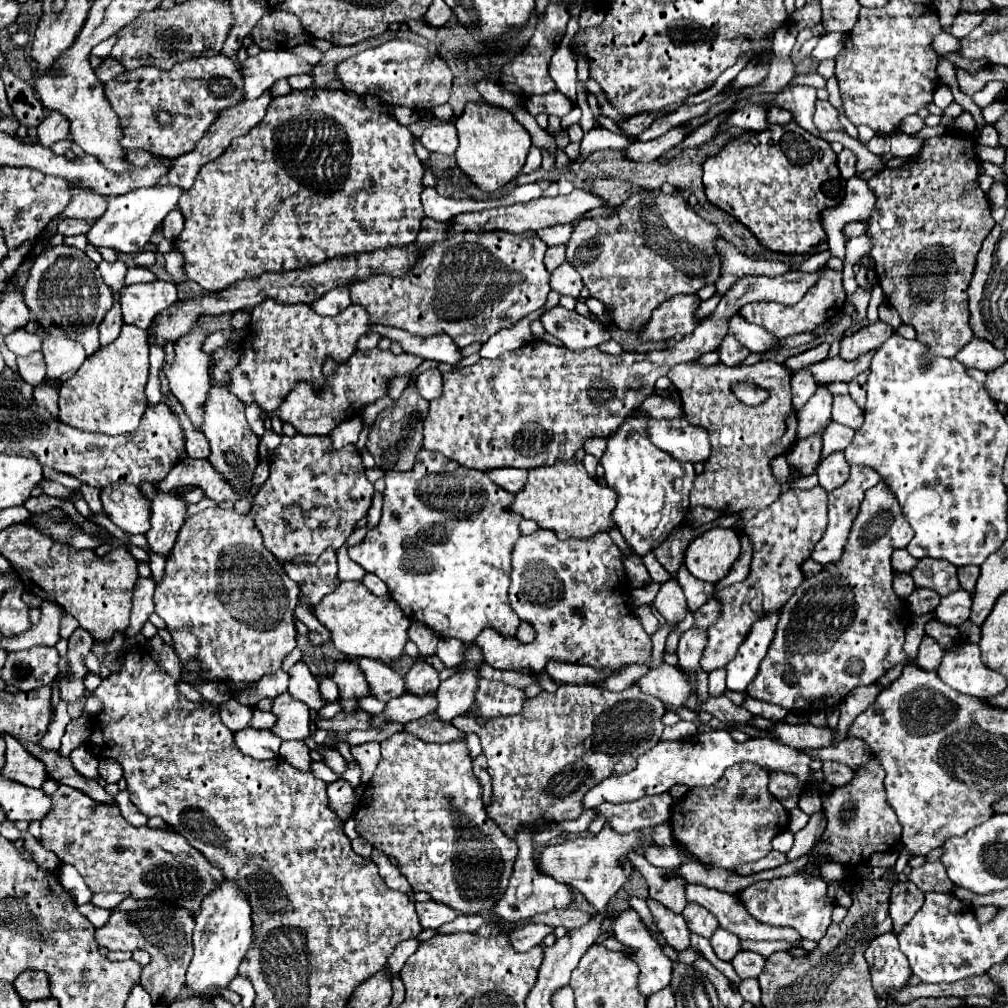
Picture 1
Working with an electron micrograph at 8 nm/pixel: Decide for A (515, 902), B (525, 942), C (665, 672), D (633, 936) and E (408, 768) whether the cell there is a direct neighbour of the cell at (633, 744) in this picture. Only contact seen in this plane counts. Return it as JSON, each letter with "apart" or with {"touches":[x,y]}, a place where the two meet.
{"A":{"touches":[520,826]},"B":"apart","C":{"touches":[650,694]},"D":"apart","E":{"touches":[497,824]}}

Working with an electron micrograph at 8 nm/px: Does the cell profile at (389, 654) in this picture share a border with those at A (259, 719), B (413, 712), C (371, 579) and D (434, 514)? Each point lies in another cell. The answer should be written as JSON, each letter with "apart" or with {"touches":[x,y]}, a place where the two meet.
{"A":"apart","B":"apart","C":{"touches":[372,591]},"D":{"touches":[399,606]}}

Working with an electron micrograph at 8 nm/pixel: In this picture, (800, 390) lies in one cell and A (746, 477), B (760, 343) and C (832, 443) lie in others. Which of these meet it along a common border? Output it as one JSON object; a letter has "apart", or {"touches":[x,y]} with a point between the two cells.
{"A":{"touches":[791,393]},"B":"apart","C":"apart"}

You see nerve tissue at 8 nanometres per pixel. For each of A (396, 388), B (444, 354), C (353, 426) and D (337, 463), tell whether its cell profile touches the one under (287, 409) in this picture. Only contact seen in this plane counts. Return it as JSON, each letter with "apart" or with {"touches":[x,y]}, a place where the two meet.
{"A":{"touches":[393,379]},"B":{"touches":[413,355]},"C":{"touches":[344,419]},"D":{"touches":[312,434]}}

